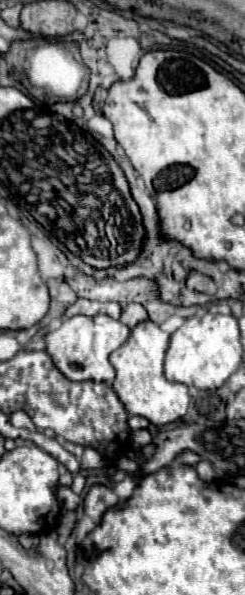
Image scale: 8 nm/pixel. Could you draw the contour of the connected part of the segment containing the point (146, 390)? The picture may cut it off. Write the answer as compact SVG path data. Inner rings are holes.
M143 321L139 323L129 339L111 353L109 361L117 371L113 381L113 389L121 403L125 405L129 415L141 415L153 425L167 425L171 421L181 419L189 407L189 393L187 385L171 383L163 375L163 357L169 345L169 333L165 333L157 323Z

